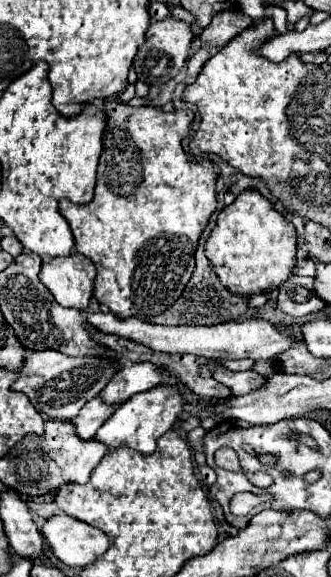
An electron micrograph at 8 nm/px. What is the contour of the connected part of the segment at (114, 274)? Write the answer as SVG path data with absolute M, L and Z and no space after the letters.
M106 98L102 104L106 130L94 198L88 204L60 200L60 212L72 228L76 252L88 256L96 266L96 300L106 304L118 318L136 314L150 318L176 302L192 276L198 238L204 232L210 214L216 210L216 172L212 162L192 162L182 148L186 126L192 124L194 114L188 114L186 110L162 112L154 106L136 108L118 102L116 98Z

